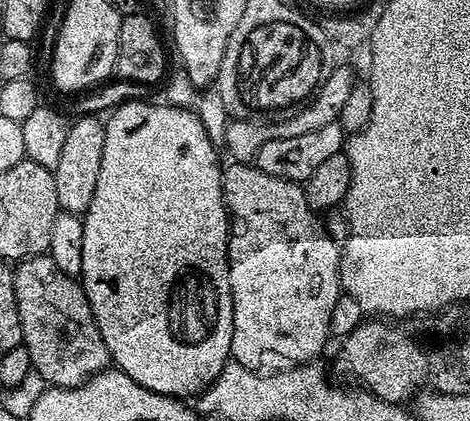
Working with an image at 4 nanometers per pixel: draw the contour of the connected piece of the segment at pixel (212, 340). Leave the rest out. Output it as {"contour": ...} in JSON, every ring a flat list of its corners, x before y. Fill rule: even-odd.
{"contour":[[133,101,120,104,109,112,104,129,104,157,100,157,100,173,96,176,96,189,92,192,92,201,86,214,82,216,84,225,84,265,80,282,88,297,92,317,104,337,104,345,110,354,111,364,123,371,136,385,152,389,152,393,171,395,173,399,189,400,197,397,210,386,212,381,224,369,230,359,232,345,232,293,230,292,230,225,226,214,226,201,222,198,222,168,218,163,219,148,208,137,204,125,193,111,184,107,175,107,169,102,154,104,151,101]]}

